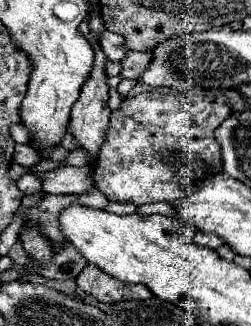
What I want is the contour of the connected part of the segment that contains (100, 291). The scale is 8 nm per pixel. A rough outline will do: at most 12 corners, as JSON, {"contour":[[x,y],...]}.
{"contour":[[88,264],[76,284],[98,302],[148,300],[142,284],[124,284]]}

